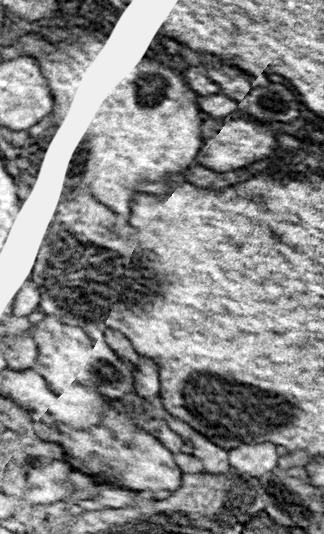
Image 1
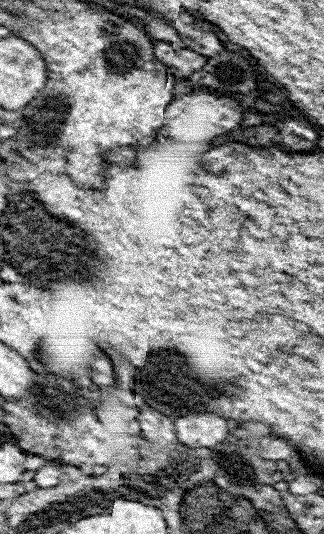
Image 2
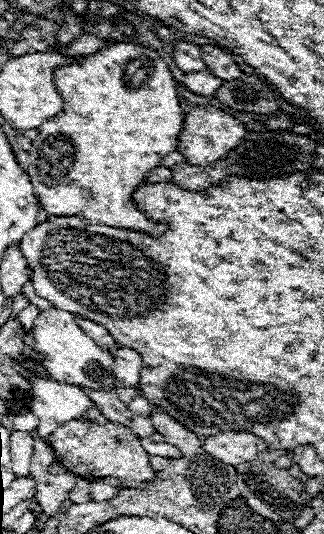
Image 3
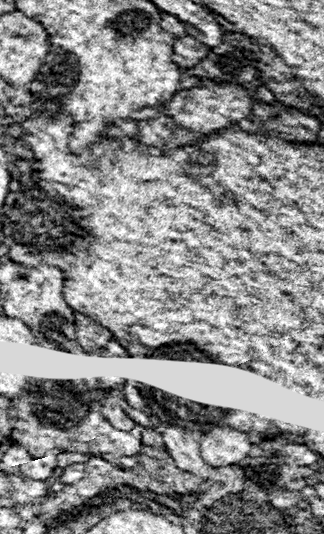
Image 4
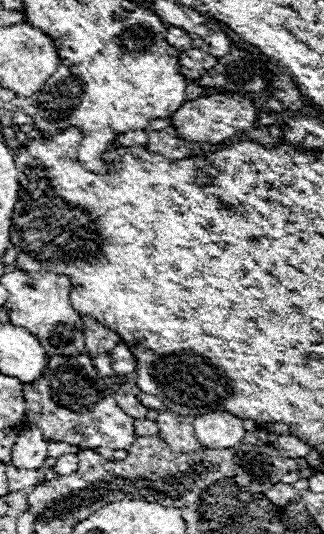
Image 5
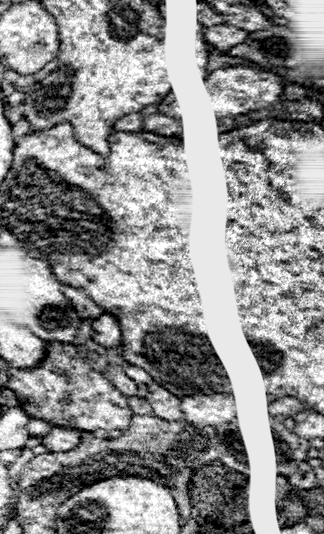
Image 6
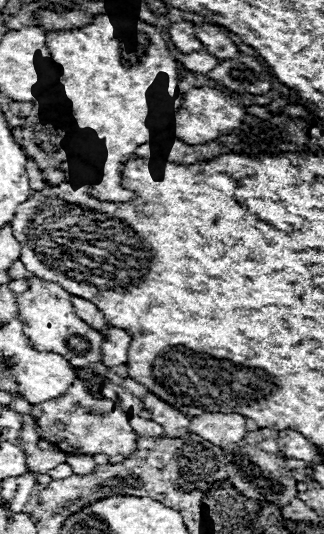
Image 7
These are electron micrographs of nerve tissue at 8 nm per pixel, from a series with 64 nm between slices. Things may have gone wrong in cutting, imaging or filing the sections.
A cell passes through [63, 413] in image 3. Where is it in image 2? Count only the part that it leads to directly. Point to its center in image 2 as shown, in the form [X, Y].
[5, 372]

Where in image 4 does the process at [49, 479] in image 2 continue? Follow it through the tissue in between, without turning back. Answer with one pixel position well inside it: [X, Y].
[72, 473]

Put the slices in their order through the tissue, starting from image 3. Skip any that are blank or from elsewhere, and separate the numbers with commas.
3, 7, 1, 6, 2, 5, 4

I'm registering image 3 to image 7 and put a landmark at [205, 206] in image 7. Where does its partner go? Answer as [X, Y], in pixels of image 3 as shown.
[212, 226]

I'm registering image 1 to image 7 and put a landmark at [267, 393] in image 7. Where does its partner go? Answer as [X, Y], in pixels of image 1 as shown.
[295, 419]

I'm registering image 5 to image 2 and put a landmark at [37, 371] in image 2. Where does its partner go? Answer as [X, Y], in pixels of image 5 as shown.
[55, 358]

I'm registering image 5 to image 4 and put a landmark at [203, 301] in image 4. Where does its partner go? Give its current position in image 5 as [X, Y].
[210, 312]

